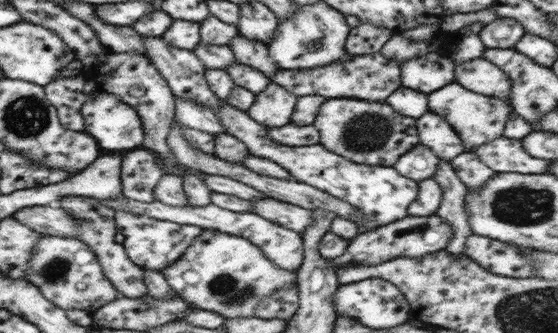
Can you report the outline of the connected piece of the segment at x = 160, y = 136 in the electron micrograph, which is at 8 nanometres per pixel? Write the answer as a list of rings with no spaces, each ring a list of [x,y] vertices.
[[[113,52],[106,56],[106,64],[102,64],[99,71],[104,75],[99,80],[100,88],[133,106],[142,119],[145,139],[141,148],[148,149],[158,156],[166,169],[164,174],[182,175],[185,168],[176,161],[167,143],[167,136],[175,120],[175,97],[159,70],[151,64],[147,56],[140,56],[136,52]]]

